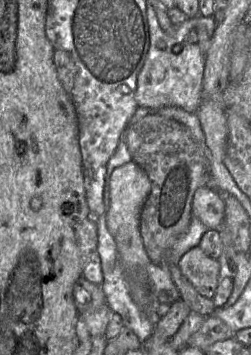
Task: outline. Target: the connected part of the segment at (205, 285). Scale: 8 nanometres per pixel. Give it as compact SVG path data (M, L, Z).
M200 246L187 251L178 261L178 268L201 295L215 295L220 274L219 260L208 256Z

